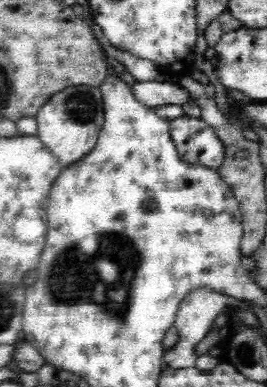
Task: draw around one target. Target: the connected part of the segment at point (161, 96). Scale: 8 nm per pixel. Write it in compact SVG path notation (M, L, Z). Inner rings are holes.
M136 81L133 85L133 92L137 96L138 102L144 103L147 107L155 108L170 103L181 105L182 103L194 102L196 104L199 102L199 100L194 100L192 94L186 91L184 87L166 81Z

